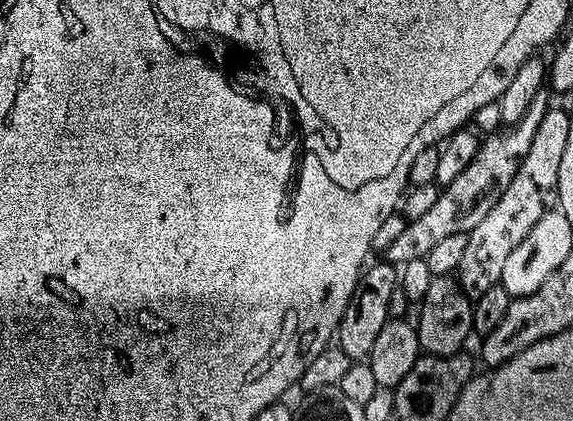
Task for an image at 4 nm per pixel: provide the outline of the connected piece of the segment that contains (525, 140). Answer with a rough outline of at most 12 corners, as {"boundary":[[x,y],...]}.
{"boundary":[[545,91],[406,223],[384,256],[425,260],[500,202],[552,100]]}

